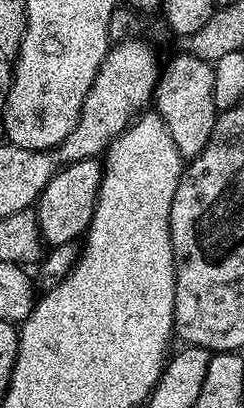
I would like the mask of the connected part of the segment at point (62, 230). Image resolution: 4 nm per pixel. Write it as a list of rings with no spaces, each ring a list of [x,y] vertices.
[[[96,158],[81,159],[77,163],[67,165],[49,179],[49,183],[41,192],[37,202],[39,219],[39,236],[48,246],[69,243],[82,238],[91,226],[95,201],[99,198],[99,188],[103,182],[103,167]]]

